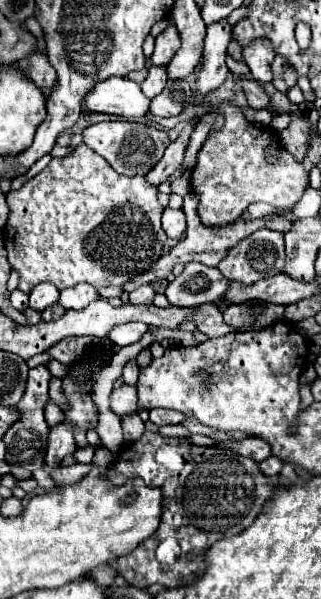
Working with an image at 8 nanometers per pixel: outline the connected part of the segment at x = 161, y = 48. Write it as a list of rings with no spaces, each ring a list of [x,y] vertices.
[[[174,23],[168,25],[168,29],[164,29],[158,37],[156,37],[156,49],[150,57],[152,65],[166,65],[170,63],[172,55],[176,55],[176,51],[180,49],[180,33],[176,31]]]

